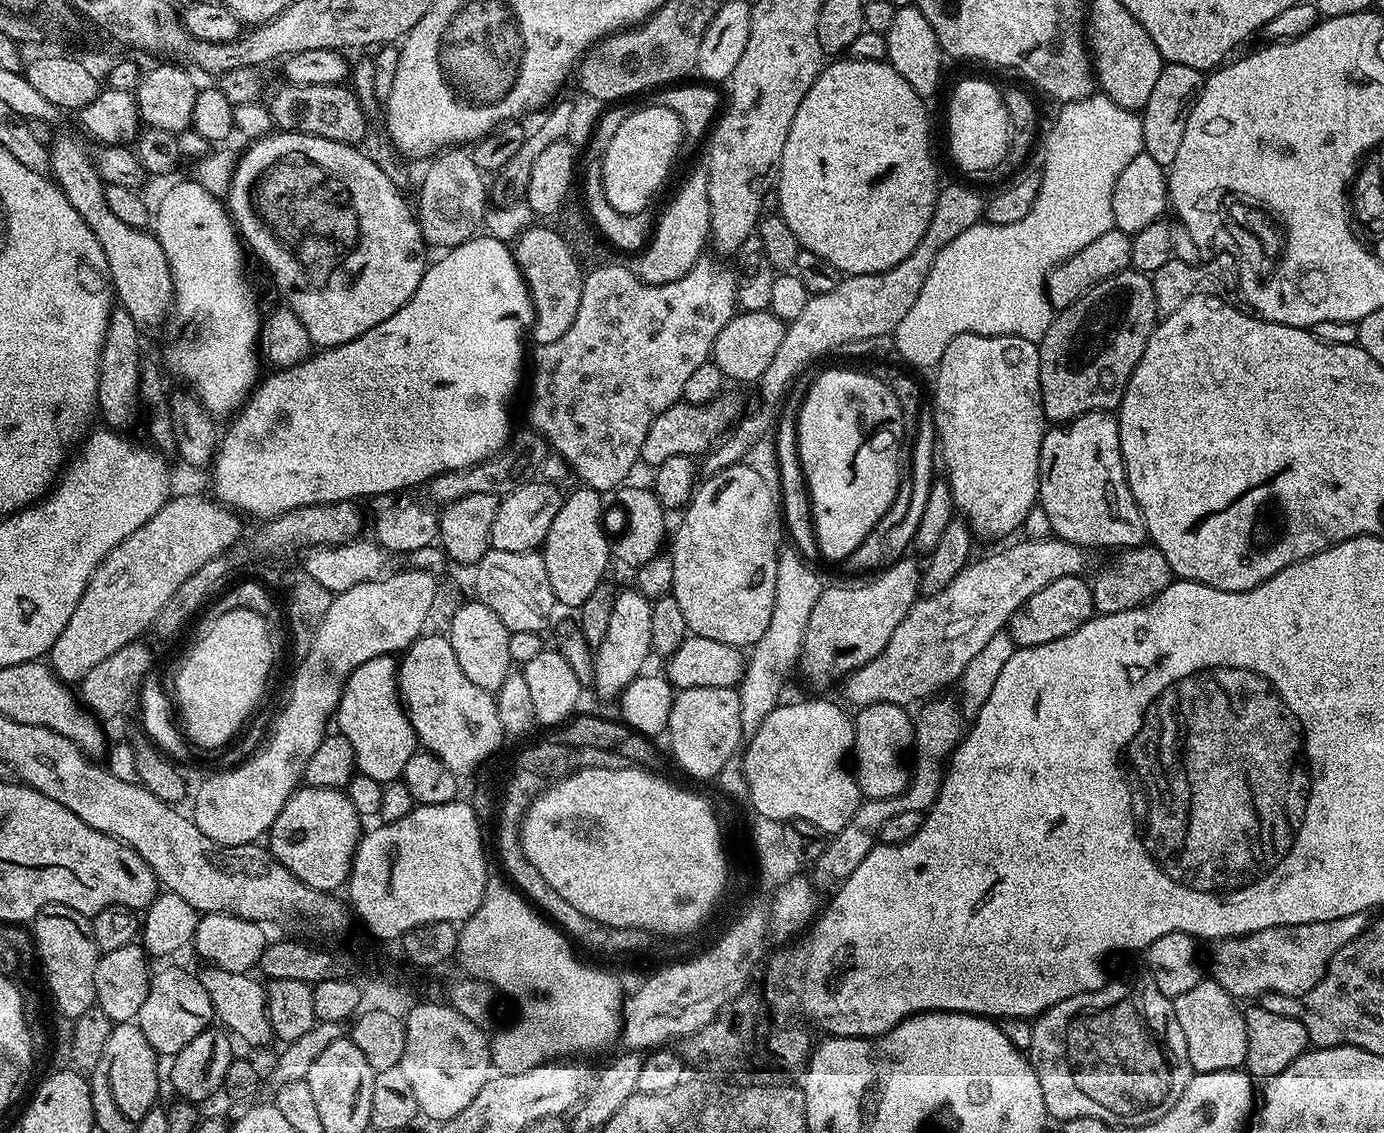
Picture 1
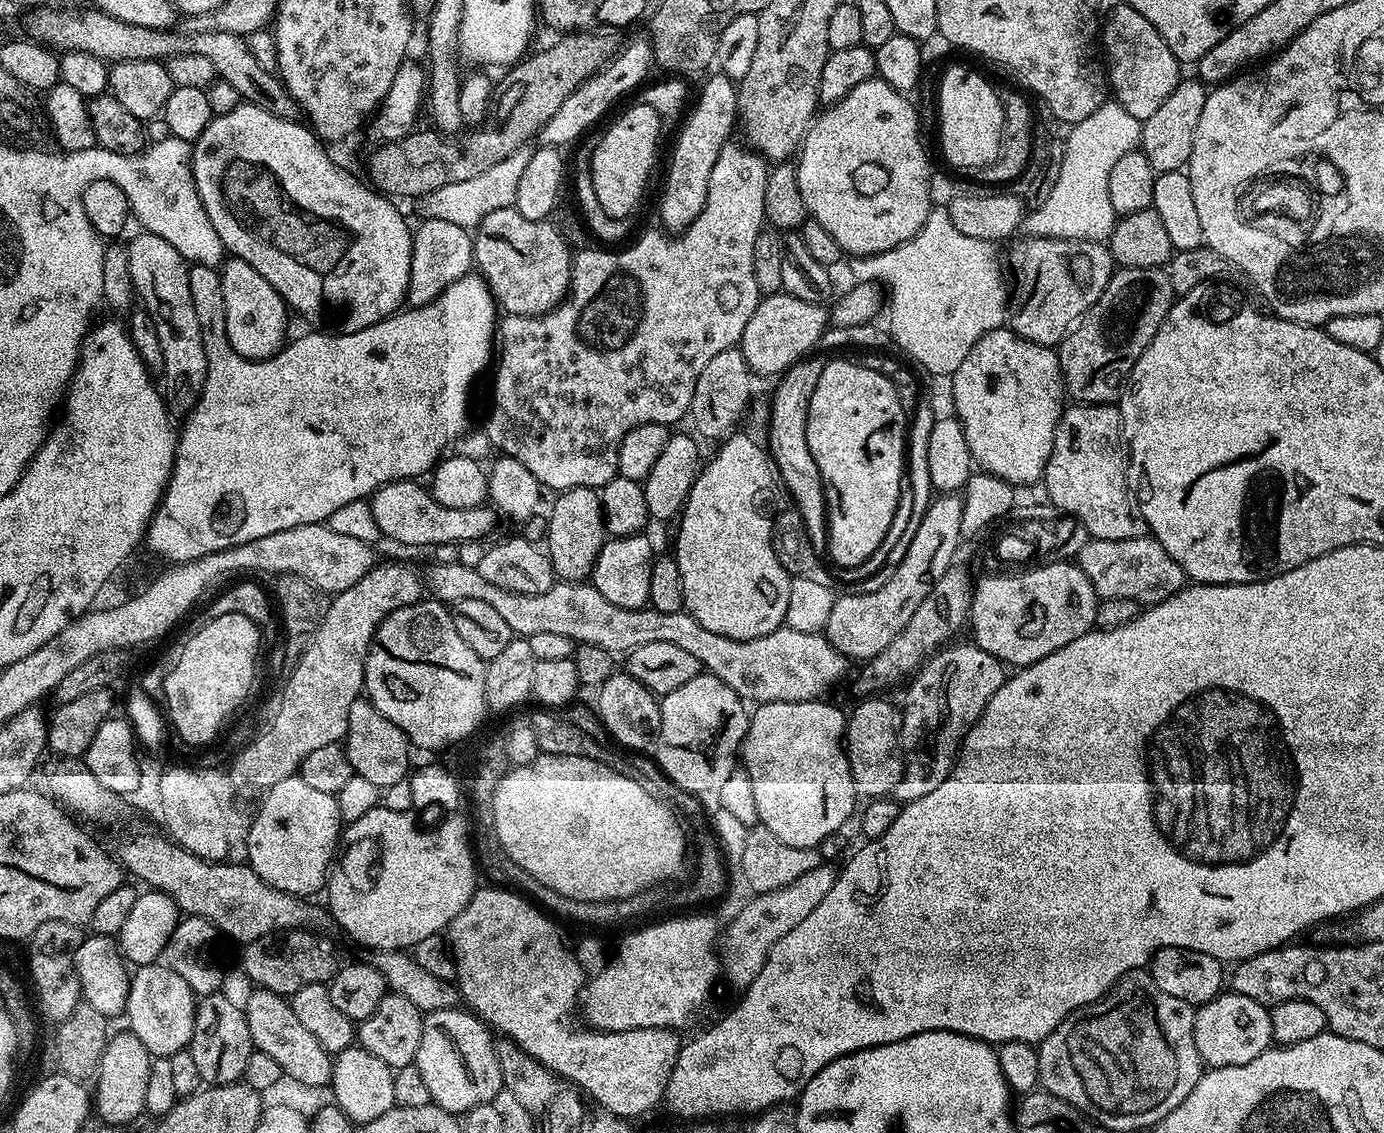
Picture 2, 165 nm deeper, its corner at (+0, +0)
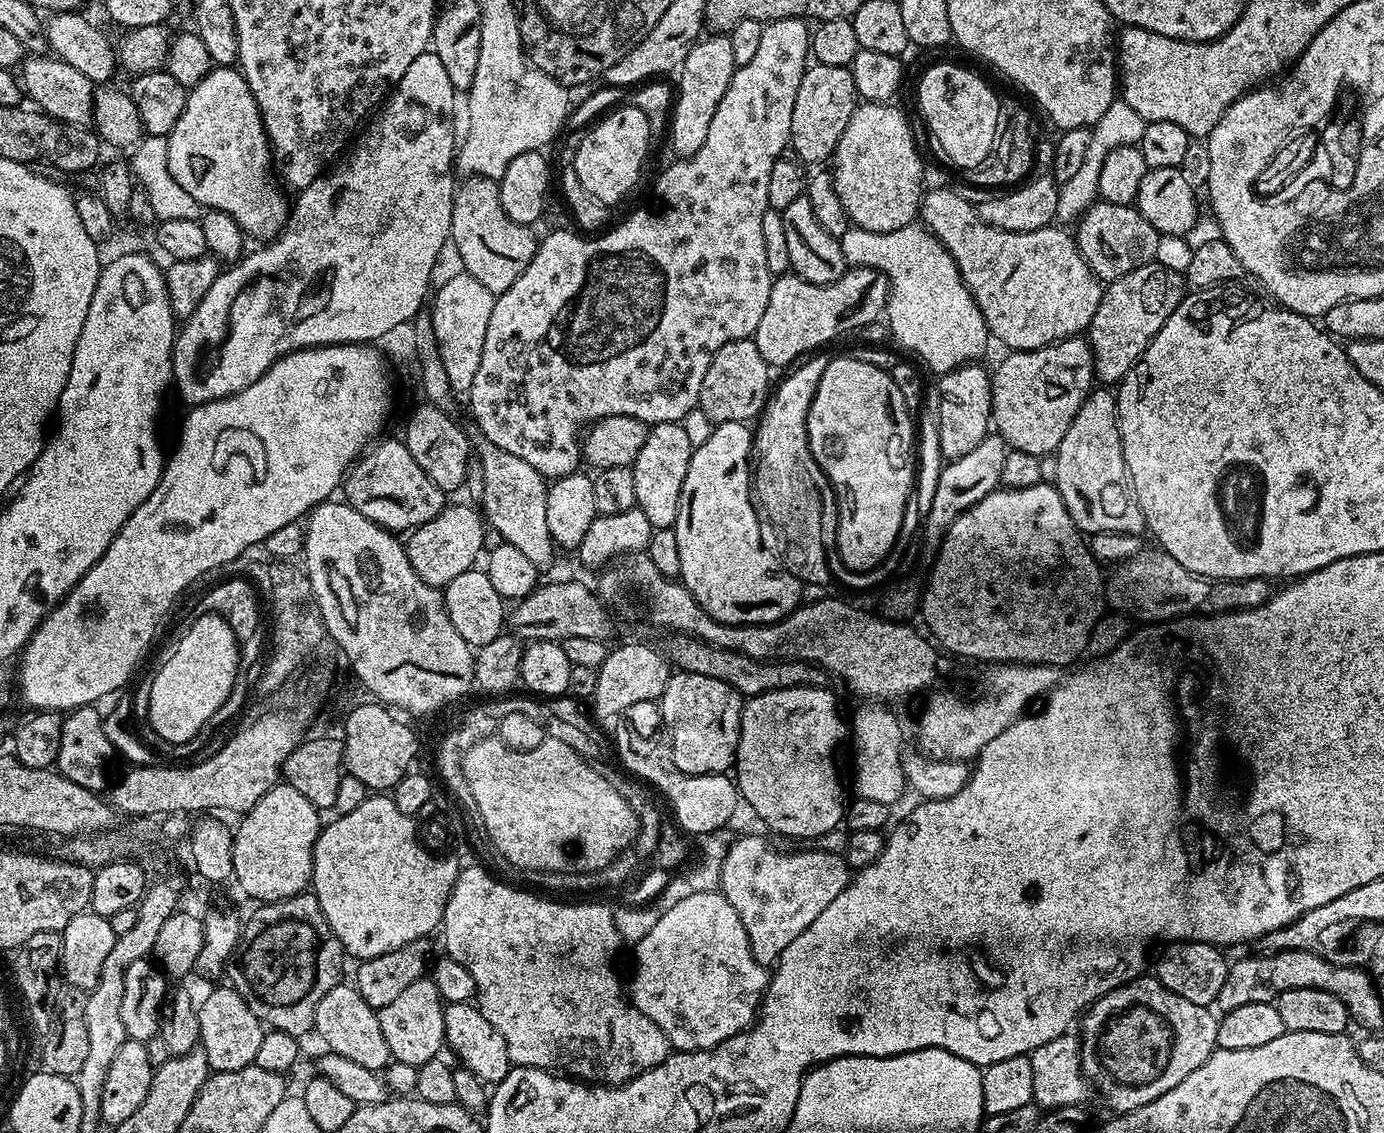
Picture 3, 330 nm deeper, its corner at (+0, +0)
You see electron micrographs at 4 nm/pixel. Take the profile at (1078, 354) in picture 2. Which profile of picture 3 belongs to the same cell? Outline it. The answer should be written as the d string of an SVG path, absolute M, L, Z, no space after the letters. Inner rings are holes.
M1155 262L1138 266L1138 270L1130 270L1130 274L1122 274L1122 278L1111 281L1104 288L1104 297L1092 325L1086 330L1086 339L1092 345L1092 357L1096 363L1095 379L1104 386L1119 385L1185 295L1185 277Z

